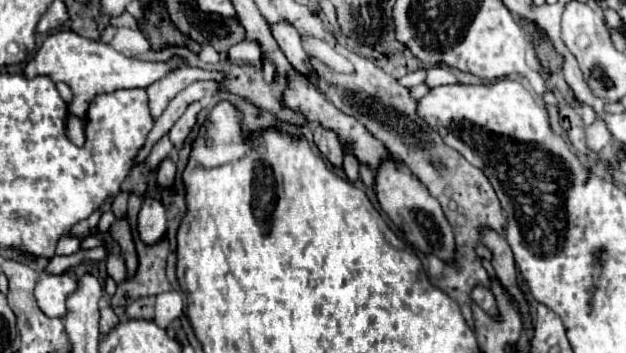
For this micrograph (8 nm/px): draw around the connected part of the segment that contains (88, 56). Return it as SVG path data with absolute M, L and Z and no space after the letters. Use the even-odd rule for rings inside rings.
M57 31L43 41L39 51L25 65L23 75L29 77L29 79L33 79L35 75L47 75L55 83L59 83L59 81L67 83L73 91L73 101L71 101L69 111L77 117L85 117L89 101L95 95L111 93L111 91L117 91L117 89L131 89L131 87L145 89L151 83L163 79L167 73L175 71L181 65L183 65L183 61L179 61L179 59L171 59L169 63L141 61L141 59L127 57L127 55L119 53L117 49L113 49L107 43L79 37L73 31Z

